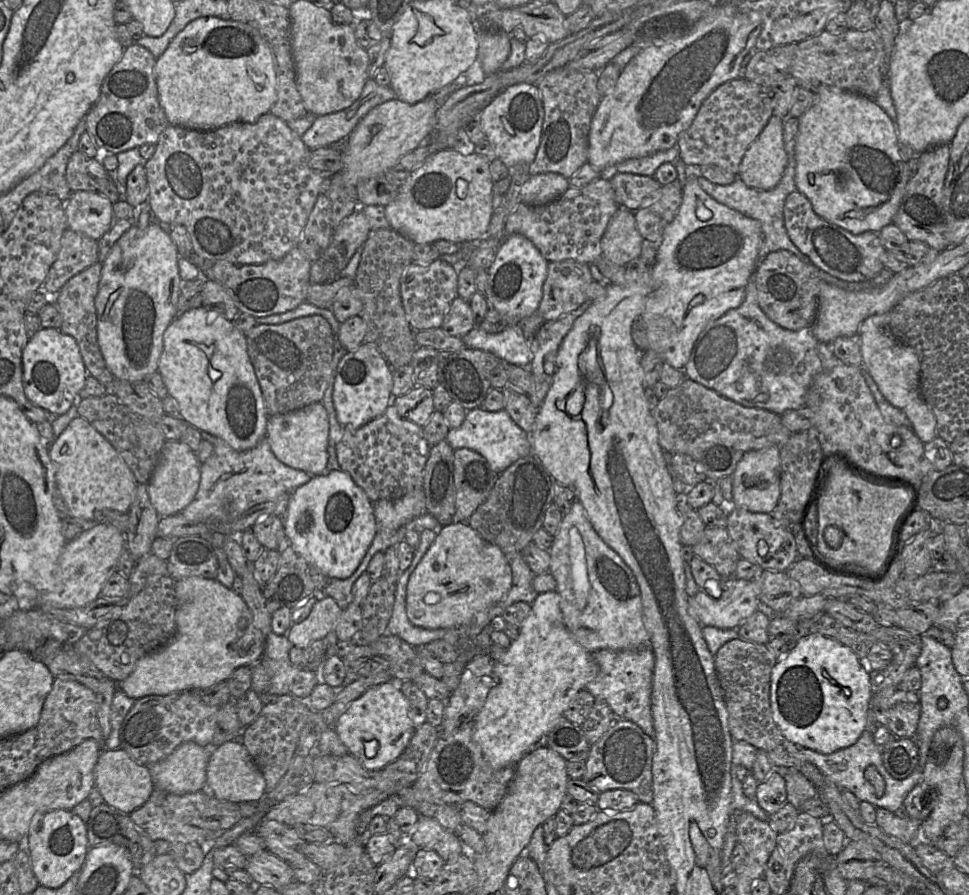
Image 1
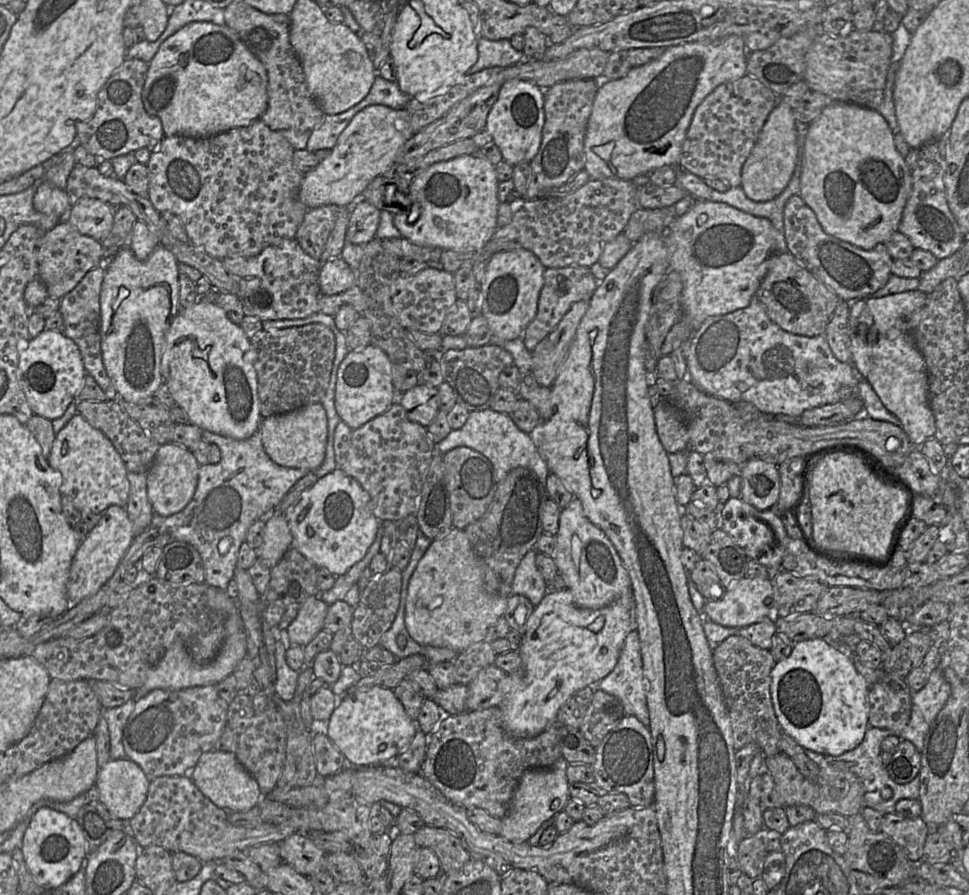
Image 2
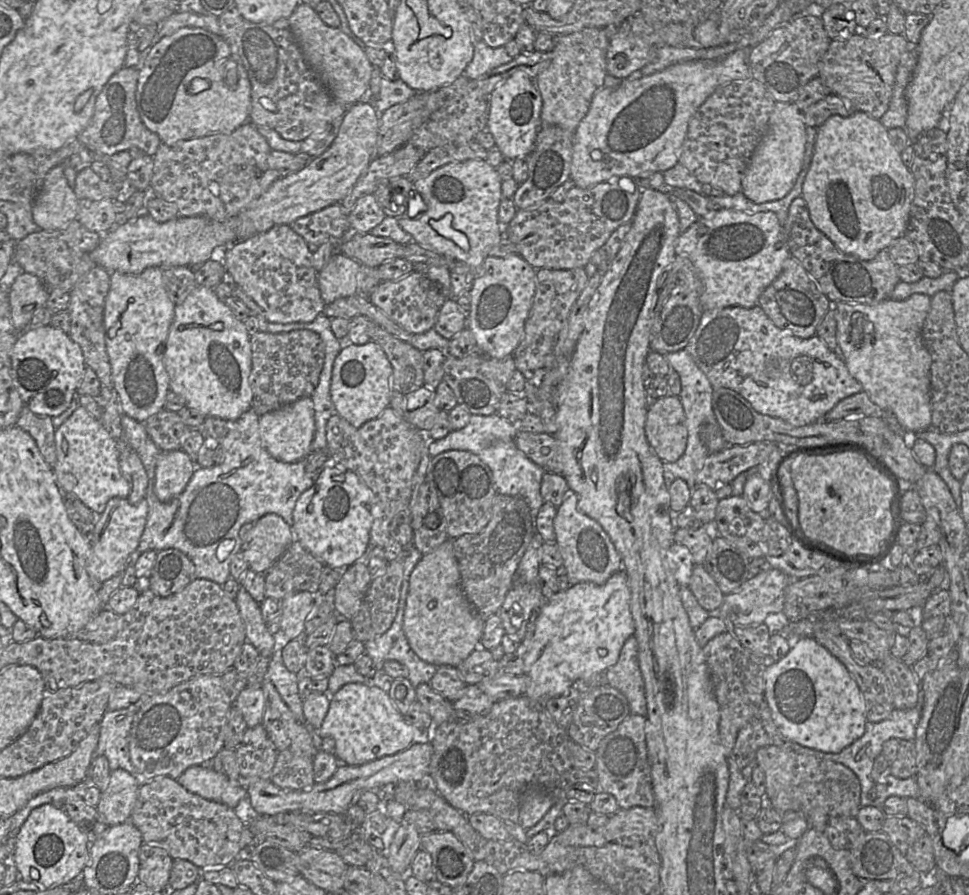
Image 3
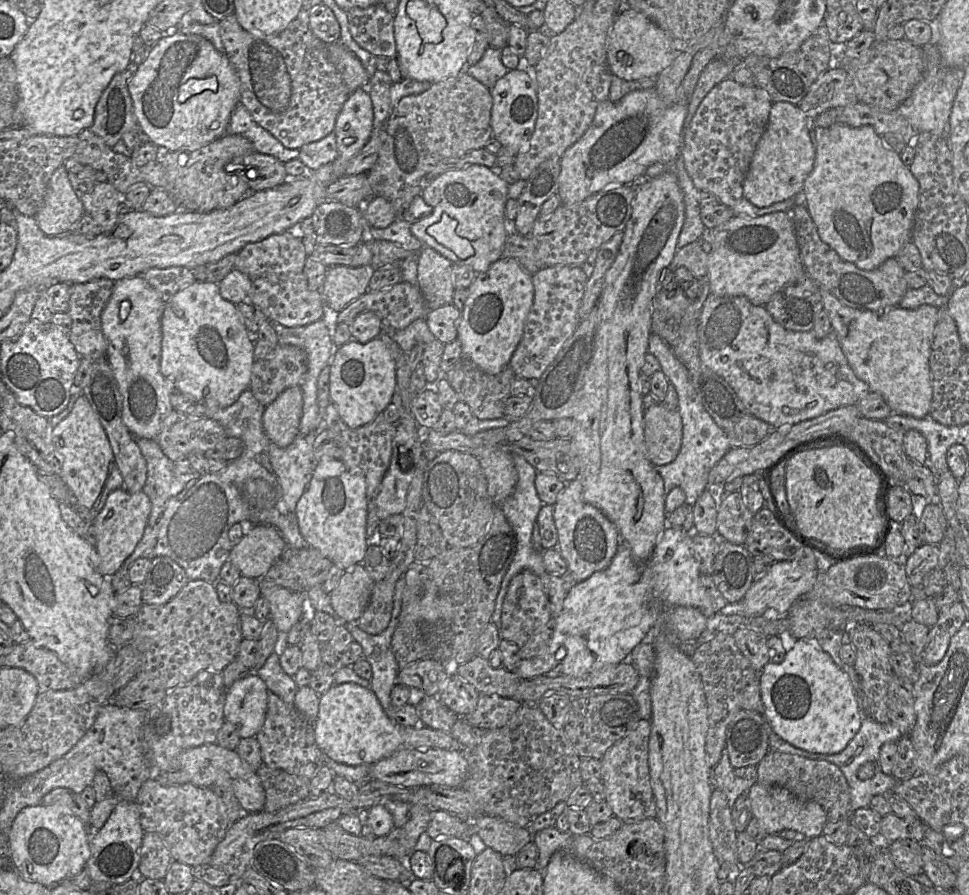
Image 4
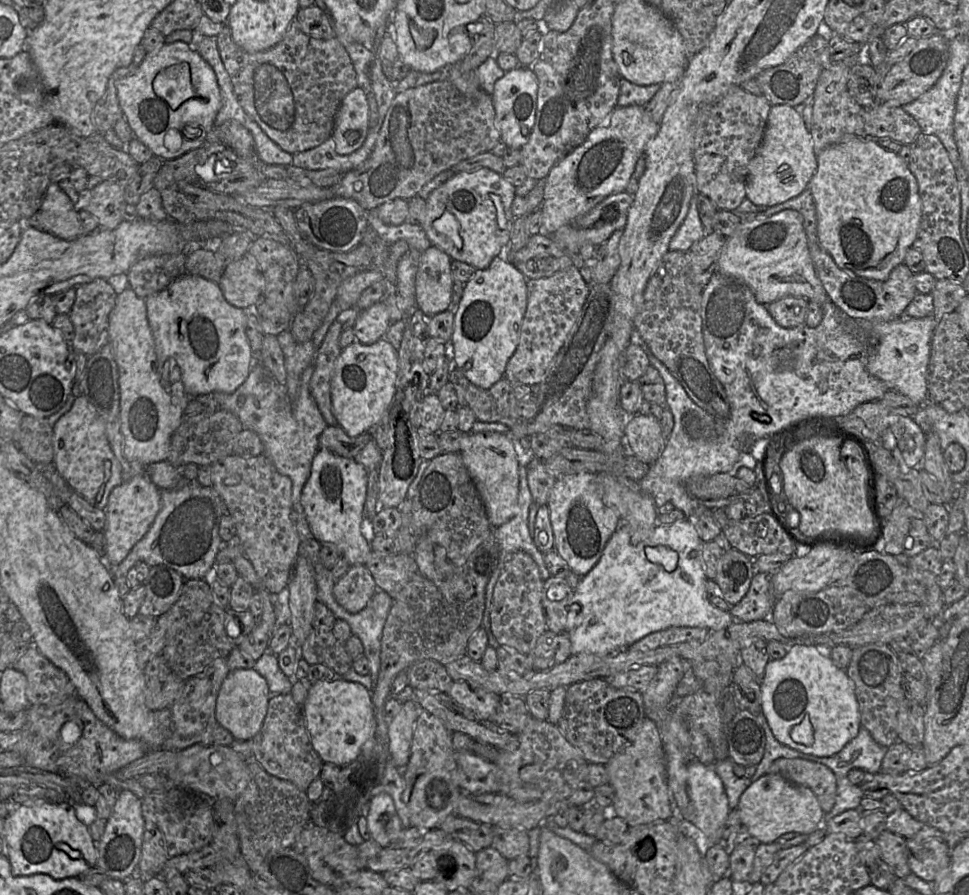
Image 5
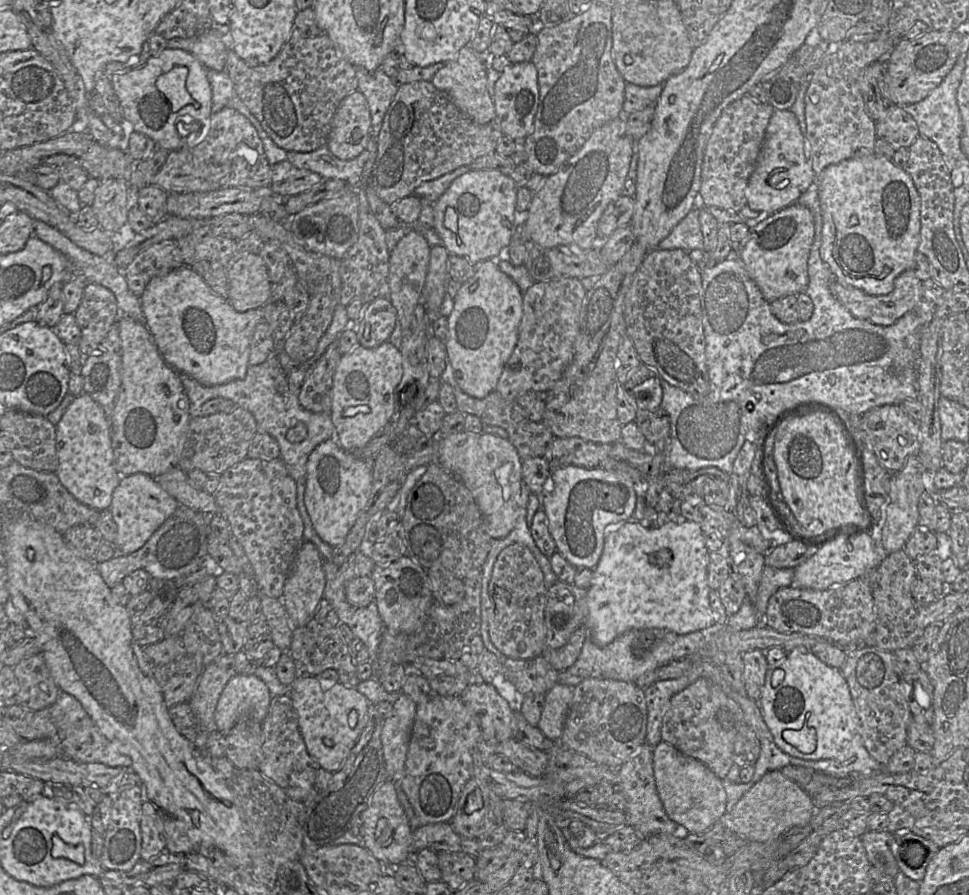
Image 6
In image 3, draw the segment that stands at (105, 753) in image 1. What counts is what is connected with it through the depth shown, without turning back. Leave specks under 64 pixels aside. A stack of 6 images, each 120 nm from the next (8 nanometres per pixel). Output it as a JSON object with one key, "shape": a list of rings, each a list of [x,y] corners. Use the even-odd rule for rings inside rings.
{"shape":[[[111,771],[108,787],[101,793],[96,806],[101,821],[113,826],[130,820],[139,787],[139,782],[129,772]]]}

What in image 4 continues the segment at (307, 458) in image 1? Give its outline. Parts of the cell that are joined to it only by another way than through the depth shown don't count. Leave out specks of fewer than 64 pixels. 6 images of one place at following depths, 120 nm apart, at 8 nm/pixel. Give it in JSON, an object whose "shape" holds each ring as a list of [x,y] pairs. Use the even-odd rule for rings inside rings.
{"shape":[[[299,387],[284,390],[266,407],[262,423],[267,437],[277,446],[289,446],[300,434],[303,396]]]}

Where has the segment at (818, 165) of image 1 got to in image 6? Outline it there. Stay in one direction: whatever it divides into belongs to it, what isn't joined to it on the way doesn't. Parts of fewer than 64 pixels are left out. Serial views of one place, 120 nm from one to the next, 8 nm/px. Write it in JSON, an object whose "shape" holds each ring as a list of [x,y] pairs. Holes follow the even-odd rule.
{"shape":[[[861,148],[851,158],[827,166],[815,181],[822,215],[820,252],[833,277],[869,295],[890,294],[895,278],[910,269],[920,243],[920,196],[912,178],[892,160]]]}

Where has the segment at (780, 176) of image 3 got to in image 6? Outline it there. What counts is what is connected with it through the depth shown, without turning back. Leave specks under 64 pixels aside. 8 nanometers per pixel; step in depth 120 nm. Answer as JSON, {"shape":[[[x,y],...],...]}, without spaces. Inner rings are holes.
{"shape":[[[774,110],[746,187],[747,205],[754,211],[776,213],[795,203],[815,179],[809,146],[795,114],[791,110]]]}

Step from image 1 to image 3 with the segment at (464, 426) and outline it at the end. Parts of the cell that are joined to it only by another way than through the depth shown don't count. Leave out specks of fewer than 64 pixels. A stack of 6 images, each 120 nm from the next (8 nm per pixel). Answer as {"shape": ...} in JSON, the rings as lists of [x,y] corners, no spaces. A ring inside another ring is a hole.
{"shape":[[[498,413],[491,415],[471,414],[468,424],[459,430],[452,430],[439,440],[428,442],[431,457],[449,450],[469,451],[477,455],[491,470],[497,493],[522,497],[529,506],[531,517],[536,524],[539,509],[545,503],[541,496],[541,480],[545,470],[530,460],[515,443],[519,432],[517,424],[513,424]]]}

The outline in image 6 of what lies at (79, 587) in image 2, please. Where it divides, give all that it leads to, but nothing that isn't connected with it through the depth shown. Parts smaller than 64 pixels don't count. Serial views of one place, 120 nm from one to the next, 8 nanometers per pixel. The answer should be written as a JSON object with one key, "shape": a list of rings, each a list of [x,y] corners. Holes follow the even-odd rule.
{"shape":[[[144,473],[122,476],[113,492],[109,508],[118,529],[113,543],[117,555],[129,555],[139,550],[179,506],[179,503],[156,482],[154,477]]]}

